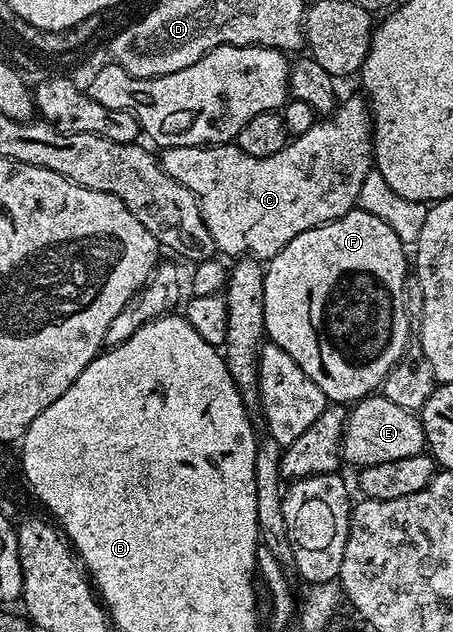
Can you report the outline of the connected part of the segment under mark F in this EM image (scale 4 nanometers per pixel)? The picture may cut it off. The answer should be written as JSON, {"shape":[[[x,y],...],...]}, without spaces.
{"shape":[[[354,209],[335,221],[324,223],[315,229],[307,229],[307,233],[299,233],[299,237],[287,241],[287,245],[283,245],[283,249],[279,249],[279,253],[273,259],[268,260],[263,281],[263,317],[268,342],[279,345],[279,349],[283,349],[283,353],[287,353],[291,361],[295,361],[299,369],[303,369],[303,373],[307,373],[307,377],[311,377],[311,381],[315,381],[315,385],[323,389],[326,400],[330,404],[352,405],[357,400],[365,398],[366,395],[374,394],[380,388],[381,382],[389,376],[393,366],[399,362],[401,354],[409,343],[411,338],[409,310],[411,307],[407,302],[407,284],[411,279],[411,259],[410,256],[409,259],[405,256],[405,251],[407,251],[406,244],[401,243],[399,237],[395,237],[395,229],[391,229],[387,221],[379,221],[379,217],[371,213]]]}

